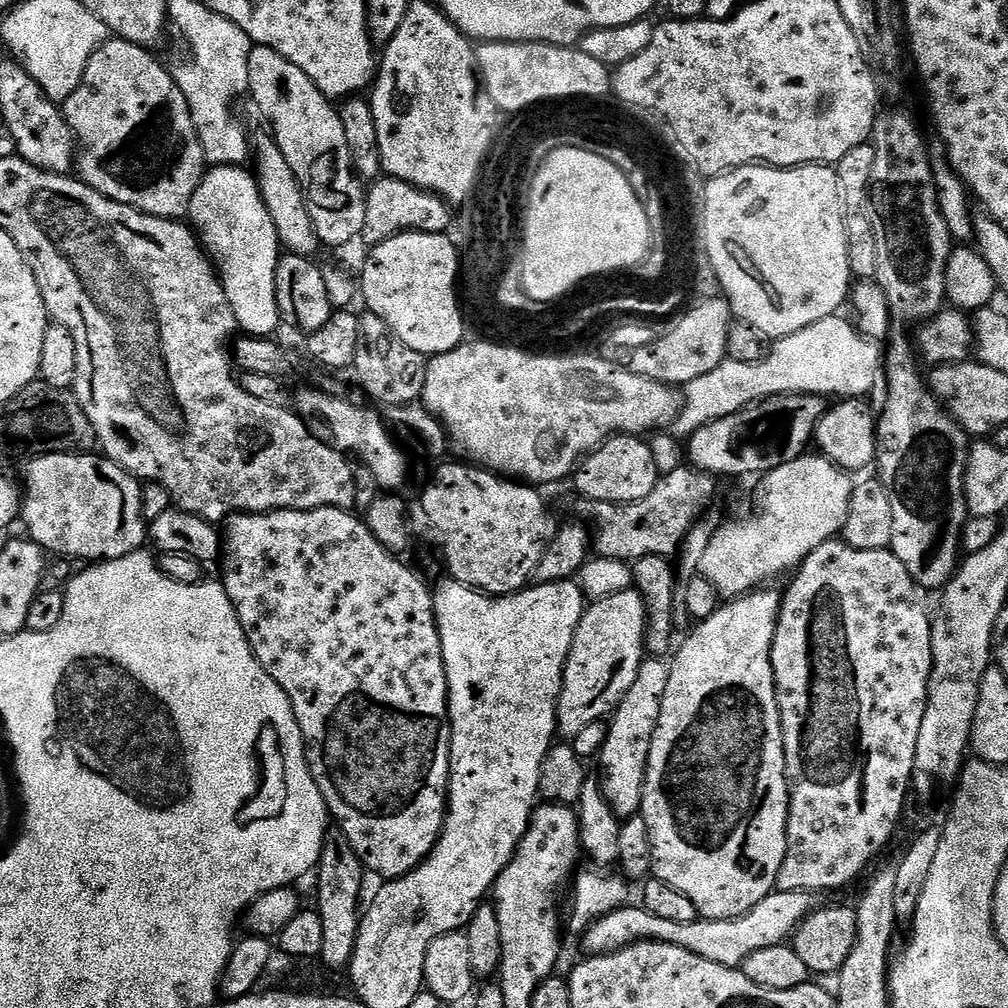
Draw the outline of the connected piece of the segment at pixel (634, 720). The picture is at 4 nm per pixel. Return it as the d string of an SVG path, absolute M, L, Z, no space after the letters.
M645 659L644 664L638 670L638 678L634 678L634 686L630 686L630 690L621 698L619 706L611 717L612 725L608 728L604 749L600 752L598 779L603 787L606 802L610 802L614 814L621 818L631 818L640 812L640 803L644 797L644 779L648 773L650 746L662 710L662 698L666 698L666 682L670 682L668 669L669 665L663 659Z

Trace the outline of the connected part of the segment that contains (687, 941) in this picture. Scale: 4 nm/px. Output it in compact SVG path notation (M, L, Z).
M774 890L745 916L734 920L701 918L694 922L669 922L650 914L643 906L625 906L597 920L583 933L582 939L584 948L588 951L585 953L592 958L610 956L641 942L655 942L682 946L682 950L690 950L690 954L698 954L710 962L718 962L718 966L743 969L745 962L752 959L757 952L791 941L801 922L814 911L812 900L814 896L811 892Z

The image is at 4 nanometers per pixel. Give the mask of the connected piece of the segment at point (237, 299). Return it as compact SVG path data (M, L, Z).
M221 164L209 167L190 202L187 219L220 277L226 298L230 298L237 329L250 336L271 337L272 331L282 324L276 297L276 271L280 265L282 245L274 230L274 222L270 222L270 210L266 210L266 202L262 202L255 175L244 166Z

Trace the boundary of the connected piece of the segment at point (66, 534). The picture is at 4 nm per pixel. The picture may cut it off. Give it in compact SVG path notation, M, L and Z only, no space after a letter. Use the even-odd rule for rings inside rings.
M55 452L49 456L38 456L29 459L25 464L28 465L24 468L24 480L22 479L22 520L28 523L29 533L27 532L27 535L30 537L32 543L39 544L45 553L55 554L60 558L73 558L72 556L77 556L80 560L88 560L84 562L103 562L105 560L117 560L123 556L129 556L131 552L141 551L145 547L144 527L146 527L146 521L144 519L144 488L142 487L141 481L129 474L125 468L119 468L113 460L107 459L100 454L65 454L63 452Z

